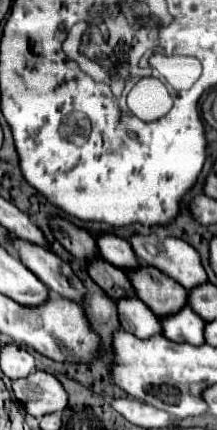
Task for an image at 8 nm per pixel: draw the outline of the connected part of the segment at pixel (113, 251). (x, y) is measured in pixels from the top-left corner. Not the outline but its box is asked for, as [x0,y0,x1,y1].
[96,233,136,269]

